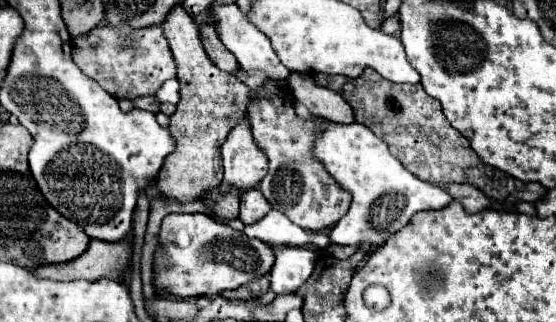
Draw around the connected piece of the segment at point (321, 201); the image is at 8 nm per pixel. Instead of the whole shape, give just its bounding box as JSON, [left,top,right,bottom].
[248,89,350,233]

